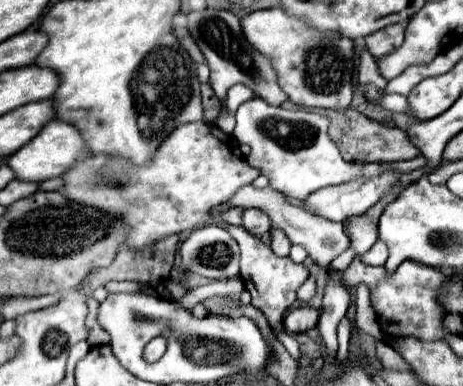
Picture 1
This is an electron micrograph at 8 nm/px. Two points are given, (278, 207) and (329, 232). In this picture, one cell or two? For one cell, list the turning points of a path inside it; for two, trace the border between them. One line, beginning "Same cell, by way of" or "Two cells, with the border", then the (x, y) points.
Same cell, by way of (304, 224)

